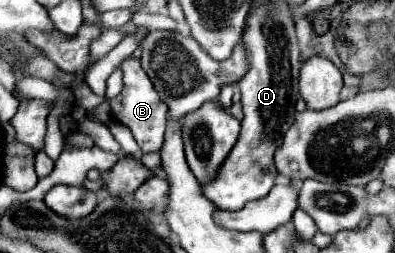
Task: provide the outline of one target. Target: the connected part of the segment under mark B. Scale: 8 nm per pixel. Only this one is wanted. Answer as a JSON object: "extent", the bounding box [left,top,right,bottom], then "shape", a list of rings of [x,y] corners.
{"extent":[111,58,167,154],"shape":[[[127,58],[121,64],[121,70],[123,70],[125,86],[123,86],[123,92],[111,100],[113,120],[125,124],[131,130],[131,134],[137,140],[143,154],[159,152],[163,146],[163,134],[167,128],[167,104],[163,104],[163,100],[159,98],[159,92],[153,88],[153,84],[147,78],[147,74],[143,72],[139,60]]]}

